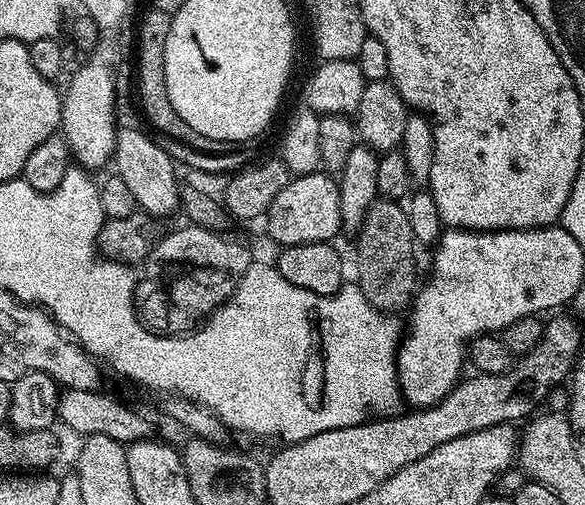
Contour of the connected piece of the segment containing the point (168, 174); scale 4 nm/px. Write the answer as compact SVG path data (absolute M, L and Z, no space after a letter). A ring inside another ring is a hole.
M118 128L117 142L113 152L112 164L117 165L116 176L127 183L128 189L135 194L135 203L142 213L149 213L152 217L166 219L174 212L178 212L181 203L179 180L177 181L178 166L157 145L156 140L144 133L144 128L127 130Z

